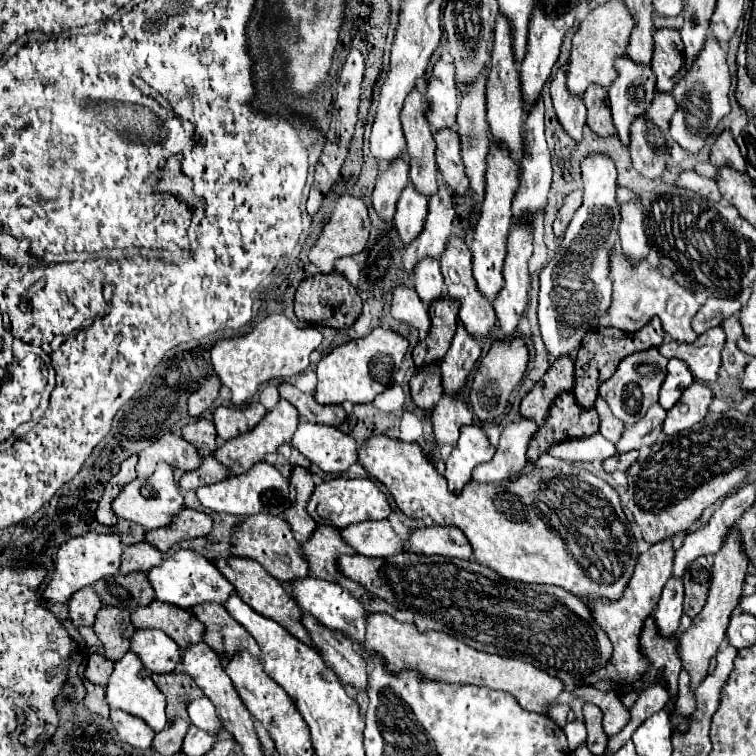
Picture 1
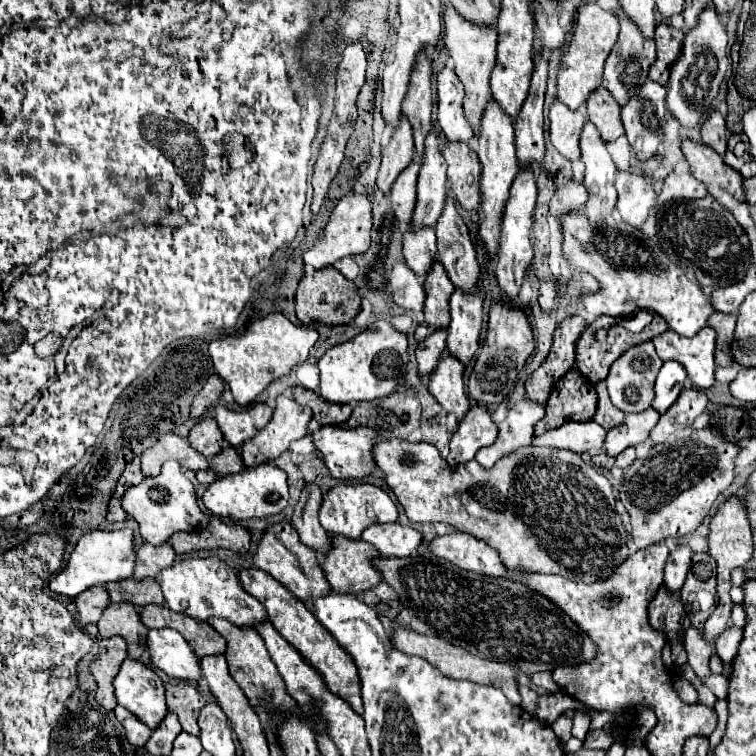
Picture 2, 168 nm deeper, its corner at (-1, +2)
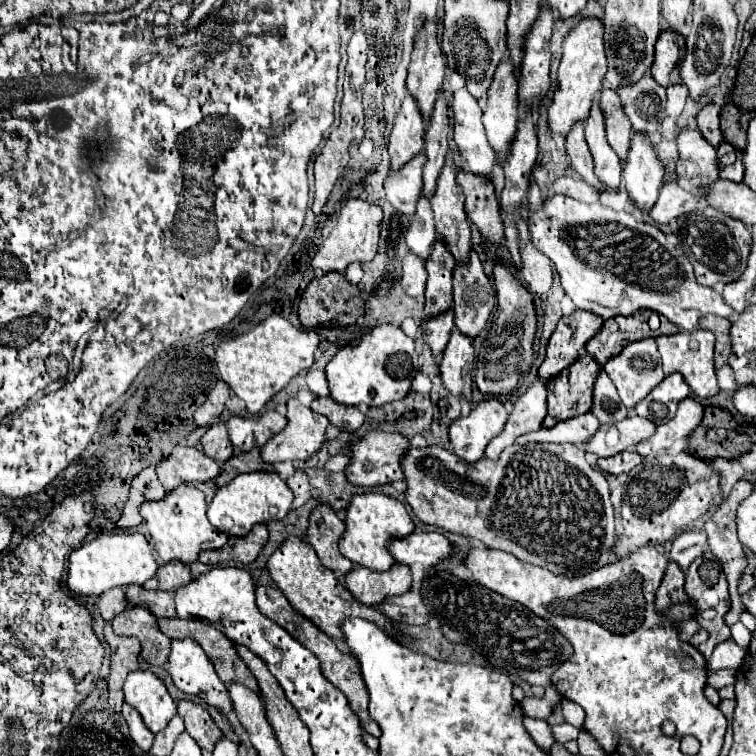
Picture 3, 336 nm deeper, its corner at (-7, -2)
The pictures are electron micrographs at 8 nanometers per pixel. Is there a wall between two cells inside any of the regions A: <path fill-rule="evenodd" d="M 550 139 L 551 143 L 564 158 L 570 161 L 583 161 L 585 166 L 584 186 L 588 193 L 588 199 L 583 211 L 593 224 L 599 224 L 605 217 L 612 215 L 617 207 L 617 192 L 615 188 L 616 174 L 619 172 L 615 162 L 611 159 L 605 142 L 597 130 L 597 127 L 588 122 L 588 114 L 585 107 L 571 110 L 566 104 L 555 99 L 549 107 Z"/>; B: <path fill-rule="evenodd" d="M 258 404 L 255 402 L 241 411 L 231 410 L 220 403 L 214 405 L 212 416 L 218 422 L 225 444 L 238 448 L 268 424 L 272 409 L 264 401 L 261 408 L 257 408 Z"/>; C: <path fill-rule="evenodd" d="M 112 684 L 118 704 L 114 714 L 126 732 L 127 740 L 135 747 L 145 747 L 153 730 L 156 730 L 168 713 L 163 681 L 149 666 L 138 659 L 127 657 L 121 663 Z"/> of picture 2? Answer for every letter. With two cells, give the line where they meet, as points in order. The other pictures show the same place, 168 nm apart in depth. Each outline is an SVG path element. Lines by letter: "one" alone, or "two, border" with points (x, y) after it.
A: two, border (587, 120), (579, 134), (580, 158)
B: one
C: two, border (118, 705), (128, 709), (152, 730)

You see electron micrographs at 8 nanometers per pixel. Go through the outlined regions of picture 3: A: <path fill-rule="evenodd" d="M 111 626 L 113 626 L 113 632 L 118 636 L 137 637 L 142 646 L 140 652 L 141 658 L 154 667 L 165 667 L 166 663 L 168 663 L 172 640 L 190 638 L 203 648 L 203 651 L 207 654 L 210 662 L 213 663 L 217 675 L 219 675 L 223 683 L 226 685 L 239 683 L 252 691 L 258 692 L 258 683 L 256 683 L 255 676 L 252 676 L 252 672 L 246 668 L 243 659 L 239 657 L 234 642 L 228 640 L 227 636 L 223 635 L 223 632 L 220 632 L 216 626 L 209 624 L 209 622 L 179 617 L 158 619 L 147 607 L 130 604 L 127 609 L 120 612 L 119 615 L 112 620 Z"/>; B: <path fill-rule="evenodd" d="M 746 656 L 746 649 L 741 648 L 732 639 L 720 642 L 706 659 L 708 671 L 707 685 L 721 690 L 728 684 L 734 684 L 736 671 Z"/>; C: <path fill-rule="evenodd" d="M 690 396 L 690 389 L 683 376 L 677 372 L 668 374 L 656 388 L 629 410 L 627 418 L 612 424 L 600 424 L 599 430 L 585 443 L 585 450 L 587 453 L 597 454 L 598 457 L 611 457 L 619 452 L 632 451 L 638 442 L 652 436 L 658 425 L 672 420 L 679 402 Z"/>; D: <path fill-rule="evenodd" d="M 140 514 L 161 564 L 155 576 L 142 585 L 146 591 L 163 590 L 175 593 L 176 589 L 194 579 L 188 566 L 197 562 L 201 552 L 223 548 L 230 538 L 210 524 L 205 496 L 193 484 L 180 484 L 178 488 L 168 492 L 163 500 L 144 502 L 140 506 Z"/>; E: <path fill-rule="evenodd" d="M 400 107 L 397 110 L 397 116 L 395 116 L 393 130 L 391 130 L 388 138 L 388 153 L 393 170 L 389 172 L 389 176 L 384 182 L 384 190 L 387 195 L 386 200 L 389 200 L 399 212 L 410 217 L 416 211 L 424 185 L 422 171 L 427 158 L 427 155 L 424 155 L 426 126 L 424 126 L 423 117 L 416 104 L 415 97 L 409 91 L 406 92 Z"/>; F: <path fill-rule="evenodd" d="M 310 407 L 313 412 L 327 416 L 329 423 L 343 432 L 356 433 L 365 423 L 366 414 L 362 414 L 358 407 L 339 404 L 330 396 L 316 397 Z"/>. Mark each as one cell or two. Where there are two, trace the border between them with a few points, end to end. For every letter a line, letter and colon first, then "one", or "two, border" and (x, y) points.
A: two, border (158, 619), (157, 625), (159, 629), (171, 641)
B: two, border (736, 670), (724, 668), (708, 673)
C: two, border (629, 413), (632, 412), (650, 419), (657, 425)
D: two, border (161, 564), (166, 561), (177, 560), (187, 567)
E: two, border (423, 151), (411, 157), (402, 166), (393, 169)
F: one

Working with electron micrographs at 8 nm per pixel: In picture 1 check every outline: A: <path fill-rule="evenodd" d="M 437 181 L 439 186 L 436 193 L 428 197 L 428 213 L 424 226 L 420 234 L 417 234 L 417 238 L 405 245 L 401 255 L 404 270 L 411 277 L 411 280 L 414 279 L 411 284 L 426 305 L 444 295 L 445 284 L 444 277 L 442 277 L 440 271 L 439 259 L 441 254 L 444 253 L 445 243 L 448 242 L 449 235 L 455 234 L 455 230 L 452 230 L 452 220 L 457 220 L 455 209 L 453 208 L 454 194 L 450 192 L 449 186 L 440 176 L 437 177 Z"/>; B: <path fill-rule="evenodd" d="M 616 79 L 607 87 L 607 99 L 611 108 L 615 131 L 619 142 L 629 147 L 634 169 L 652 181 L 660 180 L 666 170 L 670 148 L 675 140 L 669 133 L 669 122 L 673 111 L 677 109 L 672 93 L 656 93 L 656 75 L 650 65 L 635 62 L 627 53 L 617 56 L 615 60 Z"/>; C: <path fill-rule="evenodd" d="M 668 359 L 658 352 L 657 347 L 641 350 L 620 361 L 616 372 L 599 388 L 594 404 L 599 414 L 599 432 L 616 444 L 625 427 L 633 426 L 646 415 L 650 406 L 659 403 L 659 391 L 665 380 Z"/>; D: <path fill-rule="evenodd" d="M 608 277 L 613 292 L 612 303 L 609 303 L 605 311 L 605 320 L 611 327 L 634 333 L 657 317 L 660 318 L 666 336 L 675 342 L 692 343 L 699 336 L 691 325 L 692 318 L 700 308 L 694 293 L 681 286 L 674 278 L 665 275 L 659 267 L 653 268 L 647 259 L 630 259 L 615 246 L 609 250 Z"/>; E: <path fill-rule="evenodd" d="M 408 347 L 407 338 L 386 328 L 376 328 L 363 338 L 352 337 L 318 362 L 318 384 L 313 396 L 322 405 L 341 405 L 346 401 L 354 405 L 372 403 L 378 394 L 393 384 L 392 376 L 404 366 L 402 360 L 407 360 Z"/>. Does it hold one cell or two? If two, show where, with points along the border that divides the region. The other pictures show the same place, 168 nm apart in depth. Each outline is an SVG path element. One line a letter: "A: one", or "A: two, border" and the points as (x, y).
A: two, border (438, 259), (430, 256), (421, 258), (412, 267), (411, 277)
B: two, border (656, 93), (648, 107), (631, 121), (628, 127), (629, 146)
C: two, border (599, 394), (613, 415), (625, 426)
D: one
E: one

